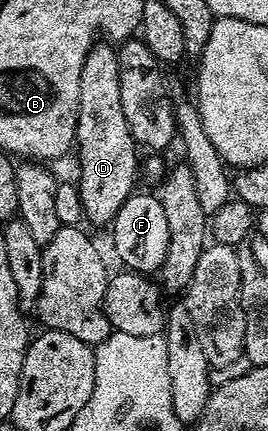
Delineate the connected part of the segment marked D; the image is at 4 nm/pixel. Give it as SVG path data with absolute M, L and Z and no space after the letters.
M96 43L85 55L85 67L81 67L81 95L77 107L77 127L74 148L79 149L79 178L83 216L95 225L110 226L121 203L136 192L135 176L141 173L141 157L135 154L137 144L125 123L125 111L121 111L121 67L119 50L111 43Z

